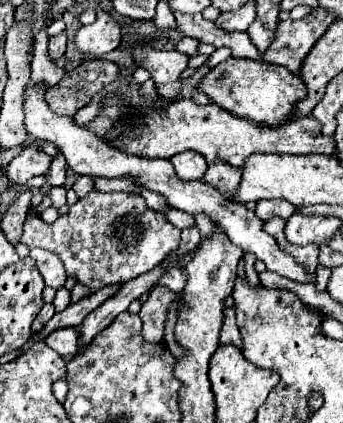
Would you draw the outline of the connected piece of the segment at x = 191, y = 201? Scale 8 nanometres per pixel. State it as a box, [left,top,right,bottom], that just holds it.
[25,86,315,284]

